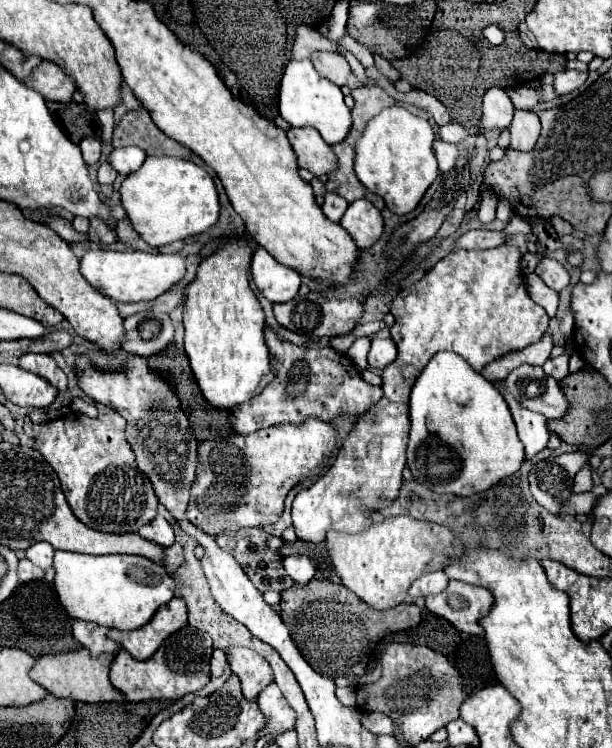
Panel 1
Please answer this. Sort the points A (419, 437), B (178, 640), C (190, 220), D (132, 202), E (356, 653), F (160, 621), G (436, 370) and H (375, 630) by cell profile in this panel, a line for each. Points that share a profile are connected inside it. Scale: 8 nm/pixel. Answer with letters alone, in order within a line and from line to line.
A G
B
C D
E H
F

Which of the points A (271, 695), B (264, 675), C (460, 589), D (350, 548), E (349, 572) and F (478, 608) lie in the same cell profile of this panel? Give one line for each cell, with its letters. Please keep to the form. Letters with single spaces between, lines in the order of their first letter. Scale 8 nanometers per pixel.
A
B
C F
D E

